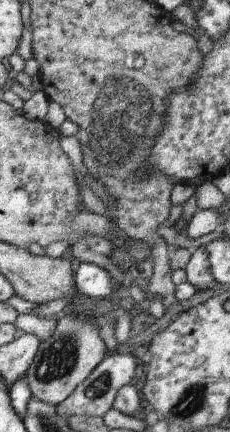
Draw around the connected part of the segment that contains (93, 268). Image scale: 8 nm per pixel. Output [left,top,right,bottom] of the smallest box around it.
[72,263,117,300]

